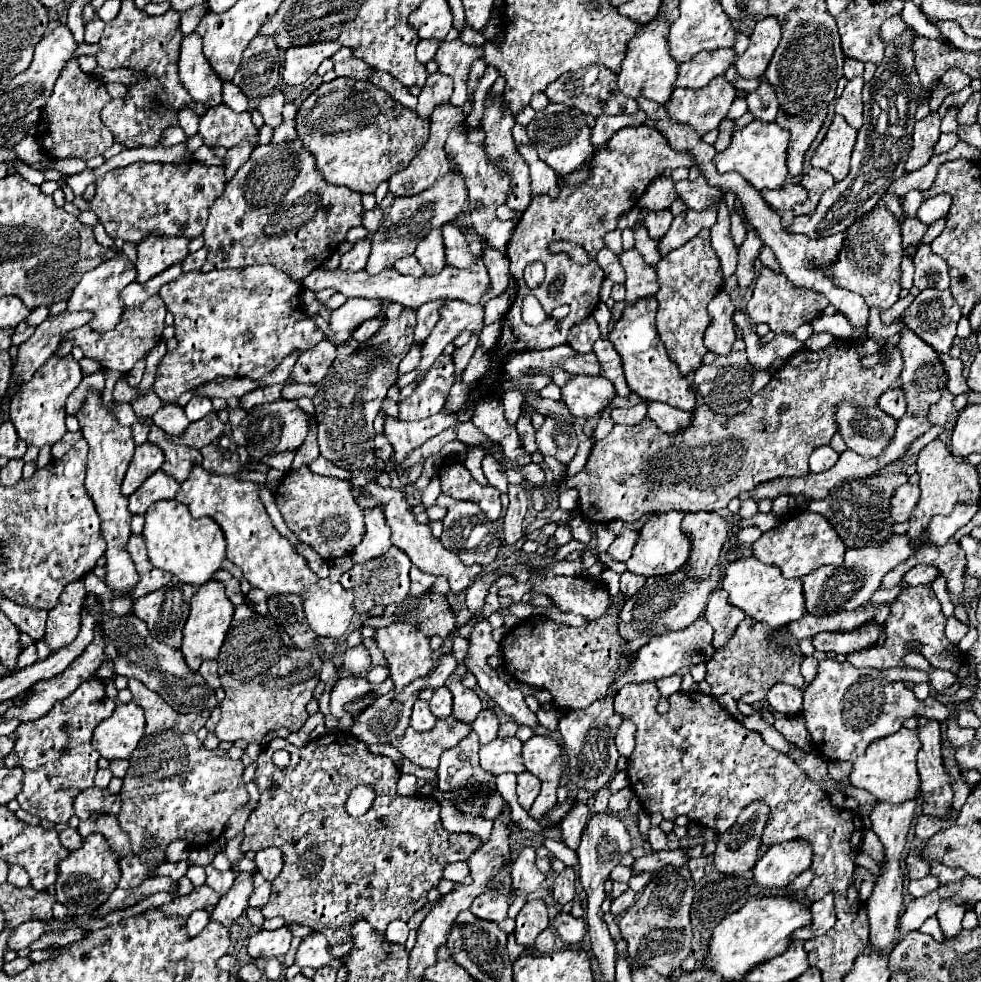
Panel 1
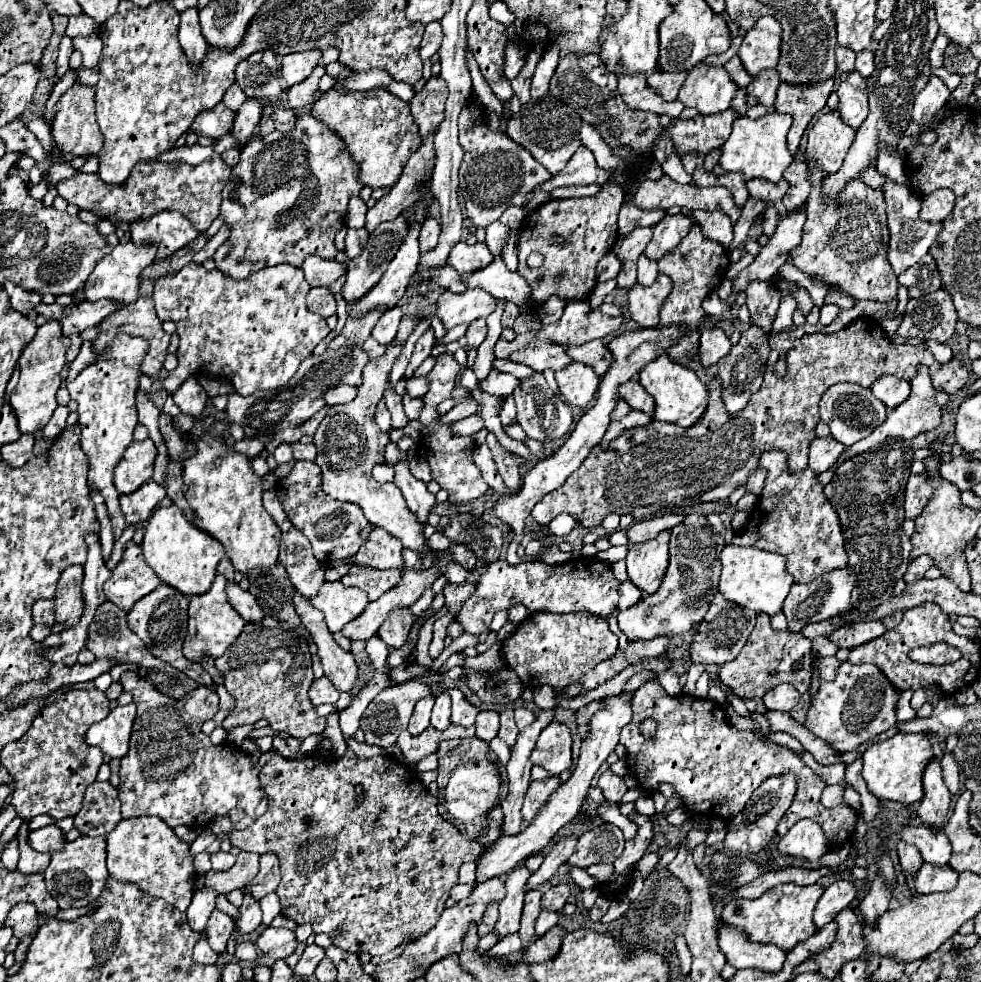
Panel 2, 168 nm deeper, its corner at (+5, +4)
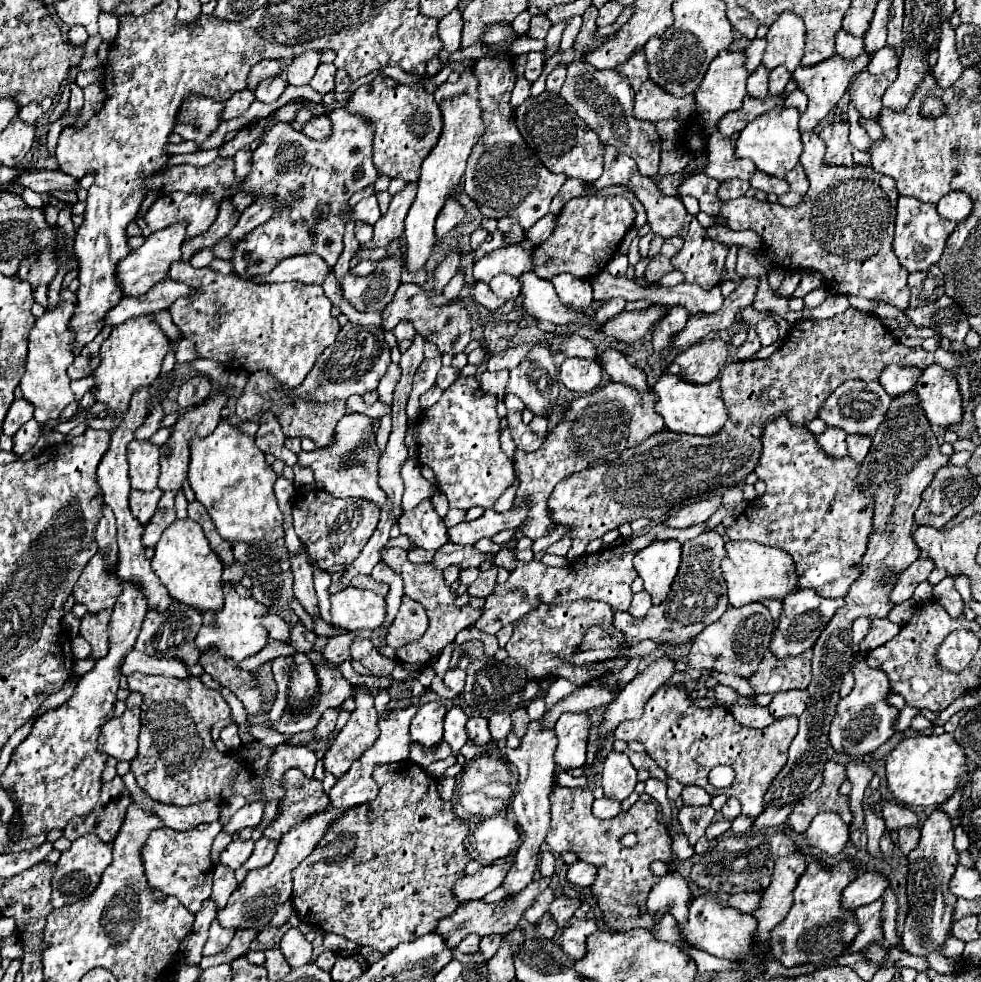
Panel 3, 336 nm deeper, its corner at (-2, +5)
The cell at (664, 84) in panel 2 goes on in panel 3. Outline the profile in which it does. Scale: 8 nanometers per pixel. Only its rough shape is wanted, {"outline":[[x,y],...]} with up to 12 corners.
{"outline":[[643,82],[635,94],[637,120],[695,116],[695,98],[673,98]]}

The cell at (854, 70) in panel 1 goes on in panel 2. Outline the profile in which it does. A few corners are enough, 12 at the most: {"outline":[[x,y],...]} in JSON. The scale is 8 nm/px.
{"outline":[[836,47],[840,73],[856,69],[856,53],[852,49]]}

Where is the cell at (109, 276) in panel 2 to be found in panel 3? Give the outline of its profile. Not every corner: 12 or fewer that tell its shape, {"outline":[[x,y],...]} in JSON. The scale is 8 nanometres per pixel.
{"outline":[[185,222],[153,232],[117,268],[125,296],[141,296],[181,258]]}

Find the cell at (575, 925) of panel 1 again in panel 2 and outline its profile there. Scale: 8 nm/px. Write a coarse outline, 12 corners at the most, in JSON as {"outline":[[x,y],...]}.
{"outline":[[542,909],[536,919],[536,935],[558,925],[558,913]]}

